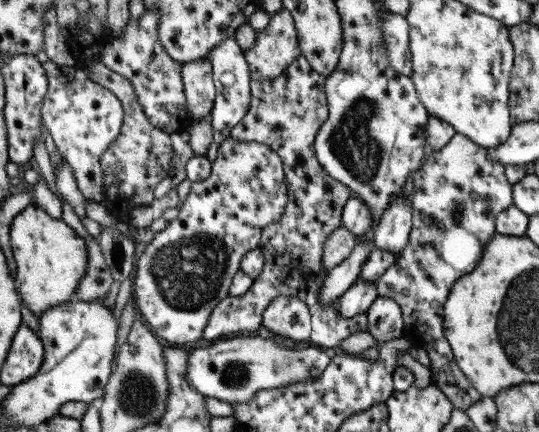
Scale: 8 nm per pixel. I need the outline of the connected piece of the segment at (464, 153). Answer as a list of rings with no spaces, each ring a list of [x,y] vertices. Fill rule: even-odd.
[[[454,133],[452,138],[441,147],[437,151],[431,151],[427,158],[424,159],[419,170],[416,173],[413,173],[411,177],[409,177],[408,184],[409,191],[409,199],[412,209],[412,218],[411,218],[411,230],[408,233],[408,241],[405,245],[405,248],[401,250],[399,257],[395,260],[395,264],[393,265],[393,269],[386,270],[382,275],[379,275],[379,279],[374,281],[375,291],[377,291],[378,297],[385,297],[391,299],[397,303],[397,306],[400,308],[402,315],[402,337],[405,338],[411,348],[421,348],[425,350],[427,357],[429,359],[428,369],[430,373],[433,375],[437,370],[441,370],[441,368],[445,368],[449,362],[452,361],[452,353],[450,345],[447,343],[443,333],[442,326],[442,314],[444,302],[446,301],[447,295],[449,294],[451,285],[456,279],[463,275],[467,275],[475,268],[475,265],[479,263],[479,259],[481,259],[481,255],[485,249],[485,245],[489,243],[491,237],[496,234],[494,231],[494,221],[496,215],[507,209],[512,204],[512,185],[507,181],[507,178],[504,174],[504,166],[496,161],[492,161],[492,159],[488,159],[488,150],[487,148],[478,146],[476,143],[473,143],[469,138],[466,138],[464,135]]]

